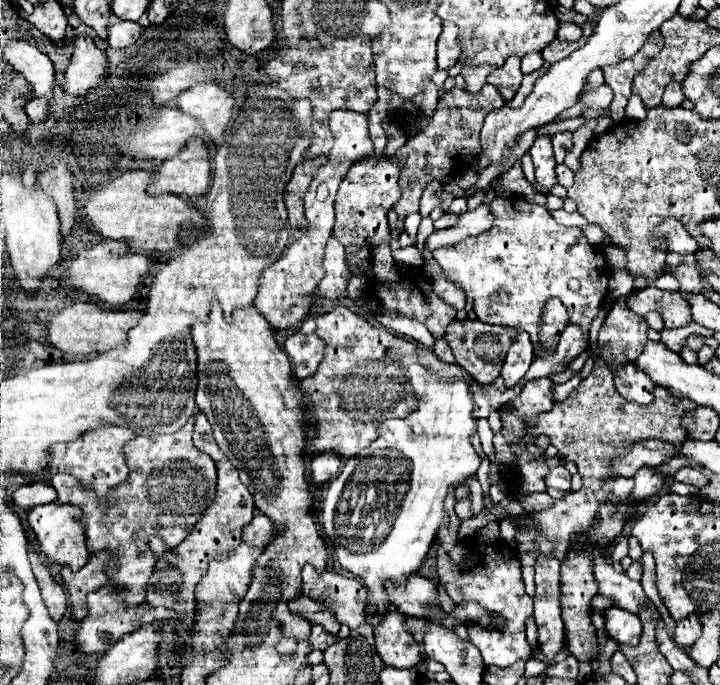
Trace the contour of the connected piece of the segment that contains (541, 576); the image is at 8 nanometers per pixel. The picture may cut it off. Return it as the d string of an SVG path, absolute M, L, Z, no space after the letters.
M550 556L536 560L534 618L538 626L538 646L548 662L552 662L564 648L564 622L560 616L560 562Z

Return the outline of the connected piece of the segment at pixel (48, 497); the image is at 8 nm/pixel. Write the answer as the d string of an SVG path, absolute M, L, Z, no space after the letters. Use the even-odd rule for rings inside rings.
M48 482L26 484L12 494L12 502L14 506L20 506L20 508L32 508L38 504L56 502L56 490Z

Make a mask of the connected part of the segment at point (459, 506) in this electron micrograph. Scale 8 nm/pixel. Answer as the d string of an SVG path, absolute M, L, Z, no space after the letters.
M468 494L466 498L462 498L462 500L456 502L456 514L458 514L460 520L472 518L472 510L470 510L470 506L472 506L472 502L470 502L470 494Z

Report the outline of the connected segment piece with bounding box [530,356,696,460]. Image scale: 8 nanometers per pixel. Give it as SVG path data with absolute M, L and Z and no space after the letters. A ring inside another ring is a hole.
M598 356L590 376L584 382L580 382L580 386L572 390L572 394L564 402L554 404L550 412L540 414L538 424L530 428L530 434L534 438L542 434L548 436L552 444L558 448L560 456L564 456L566 460L568 442L638 442L644 438L662 438L678 444L686 440L686 430L680 428L680 416L692 412L692 408L696 408L692 400L680 400L670 392L664 392L664 388L656 388L654 402L648 406L624 400L614 388L610 368Z

